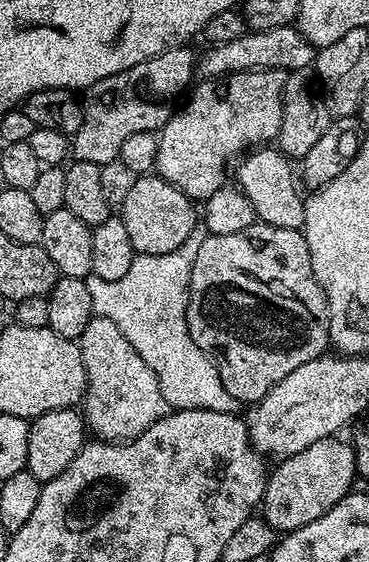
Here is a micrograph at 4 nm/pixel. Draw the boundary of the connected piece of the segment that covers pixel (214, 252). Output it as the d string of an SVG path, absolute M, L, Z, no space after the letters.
M258 221L243 228L243 232L231 232L231 236L209 234L191 268L187 328L191 340L217 363L223 388L227 388L239 404L260 402L283 376L291 376L299 364L322 357L326 353L325 346L330 345L329 305L319 280L315 280L304 233Z

